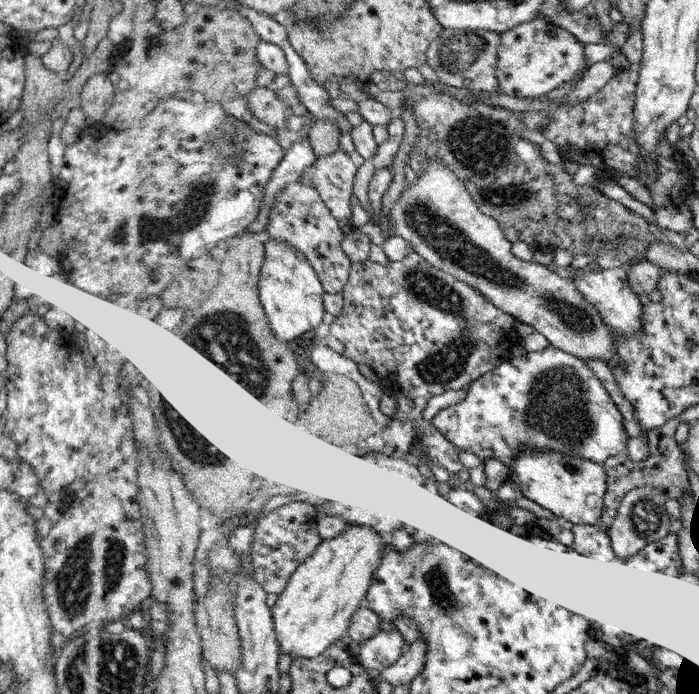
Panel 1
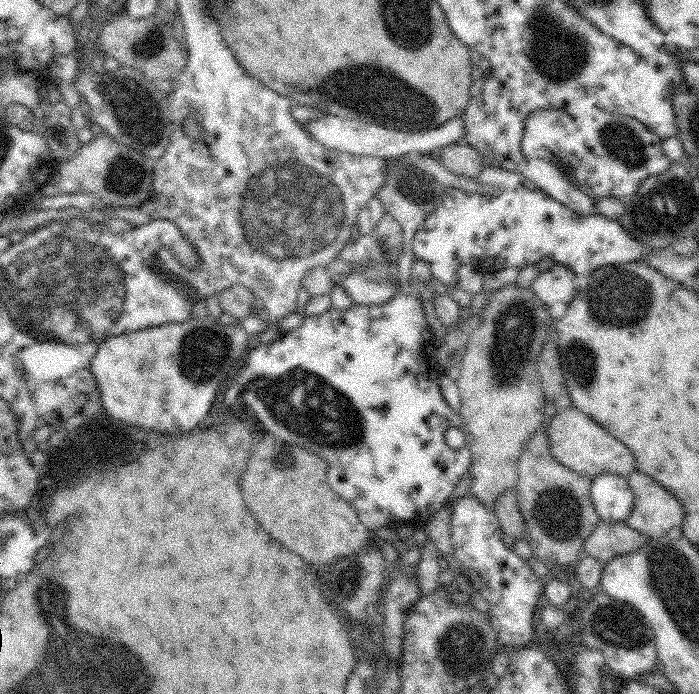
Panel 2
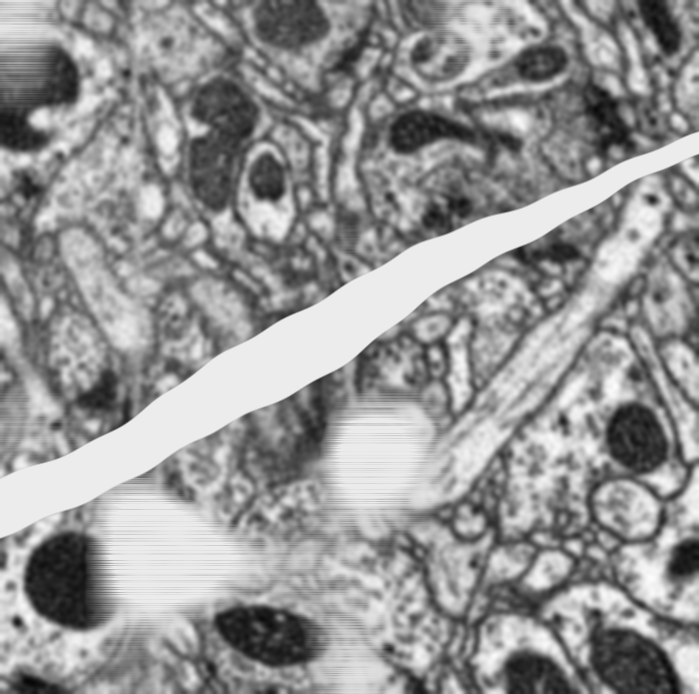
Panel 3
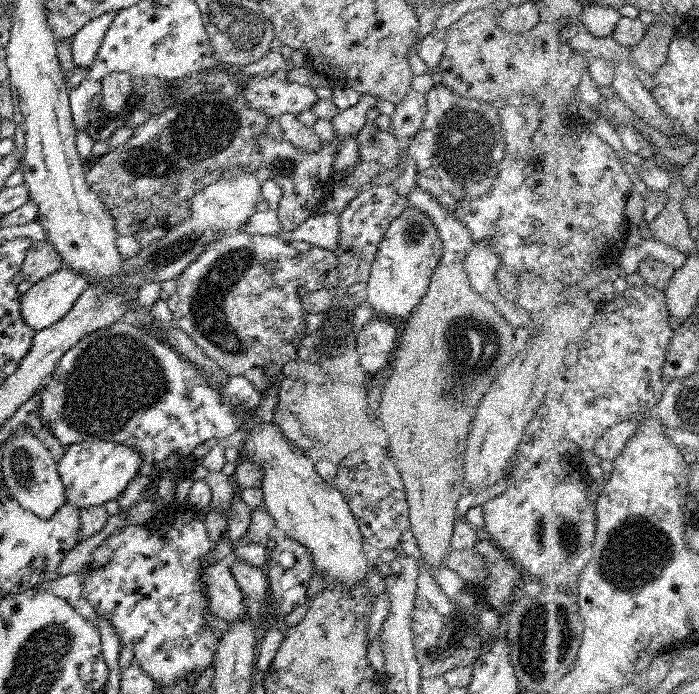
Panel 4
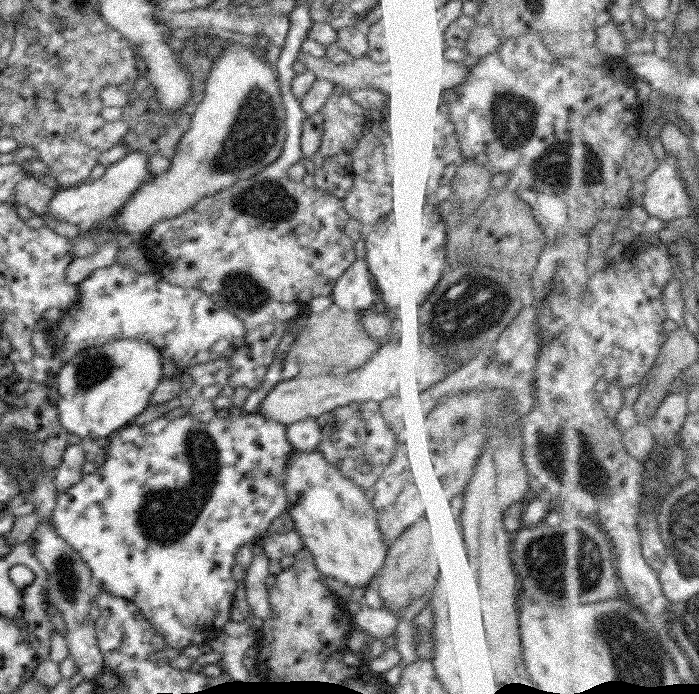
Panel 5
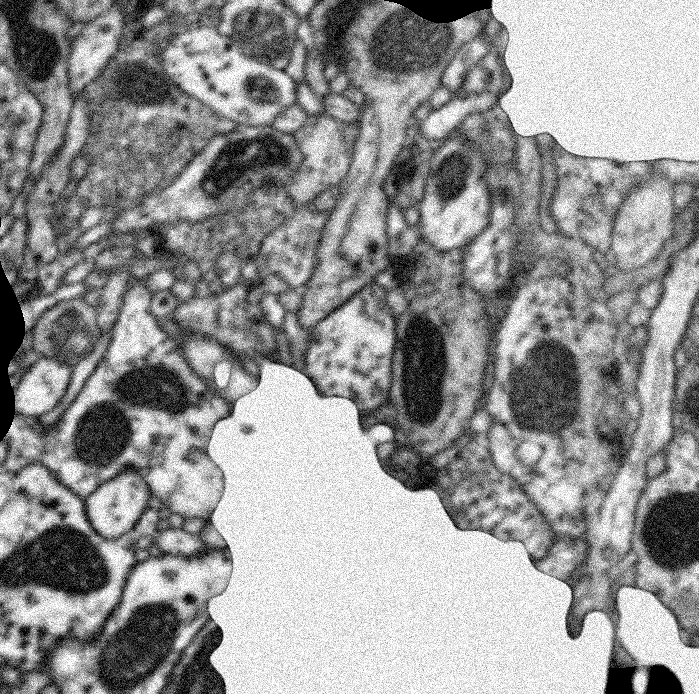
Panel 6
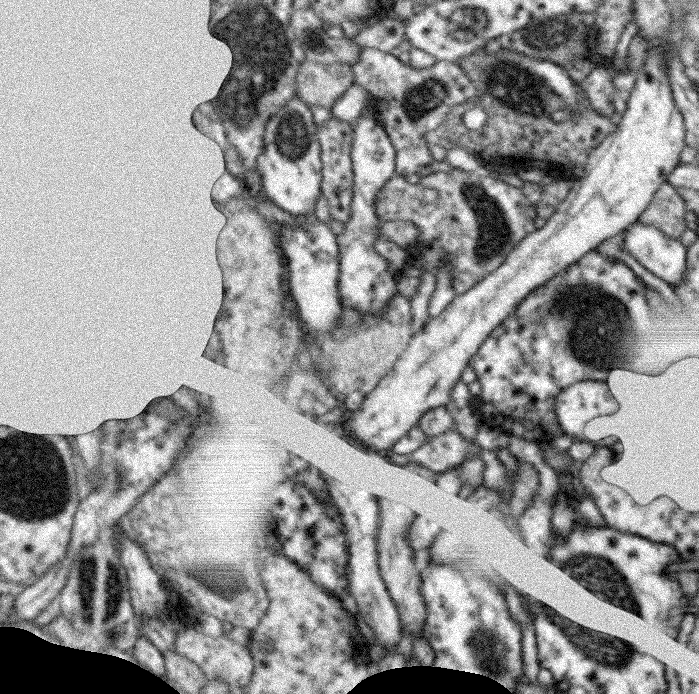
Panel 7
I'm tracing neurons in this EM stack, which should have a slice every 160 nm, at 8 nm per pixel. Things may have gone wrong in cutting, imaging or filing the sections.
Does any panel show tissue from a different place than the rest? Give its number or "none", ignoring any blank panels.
2

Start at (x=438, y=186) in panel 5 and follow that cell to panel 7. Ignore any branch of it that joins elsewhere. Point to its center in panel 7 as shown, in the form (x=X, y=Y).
(x=335, y=139)

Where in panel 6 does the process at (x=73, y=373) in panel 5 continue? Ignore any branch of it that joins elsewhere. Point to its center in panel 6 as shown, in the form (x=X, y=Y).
(x=113, y=509)

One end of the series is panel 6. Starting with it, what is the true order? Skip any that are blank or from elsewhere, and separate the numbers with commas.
6, 3, 7, 4, 1, 5

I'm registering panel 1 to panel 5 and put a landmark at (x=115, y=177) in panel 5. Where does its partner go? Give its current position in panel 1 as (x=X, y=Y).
(x=554, y=257)

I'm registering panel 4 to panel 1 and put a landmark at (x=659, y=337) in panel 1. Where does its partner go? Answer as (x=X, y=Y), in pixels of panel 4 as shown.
(x=23, y=307)

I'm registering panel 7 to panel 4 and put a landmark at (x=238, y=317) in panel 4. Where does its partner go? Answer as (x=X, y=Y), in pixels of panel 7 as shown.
(x=460, y=243)

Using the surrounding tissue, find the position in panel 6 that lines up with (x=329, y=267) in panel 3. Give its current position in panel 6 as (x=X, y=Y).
(x=382, y=293)

